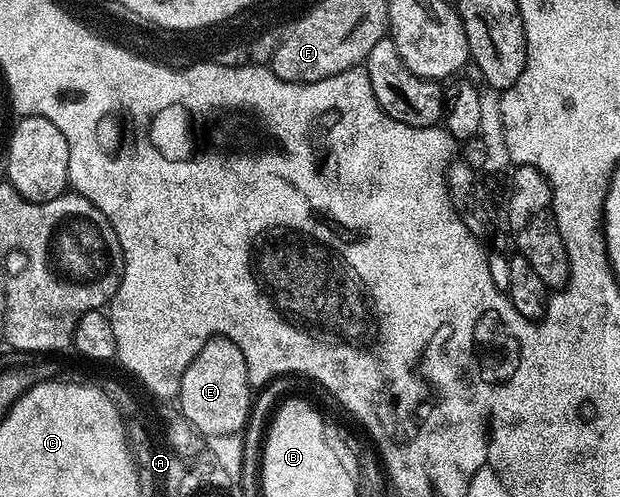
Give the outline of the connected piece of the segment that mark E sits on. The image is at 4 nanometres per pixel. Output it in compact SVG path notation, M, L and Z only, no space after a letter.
M210 337L191 359L181 376L179 408L196 432L207 436L225 435L233 429L244 430L251 406L251 386L247 359L231 339Z

